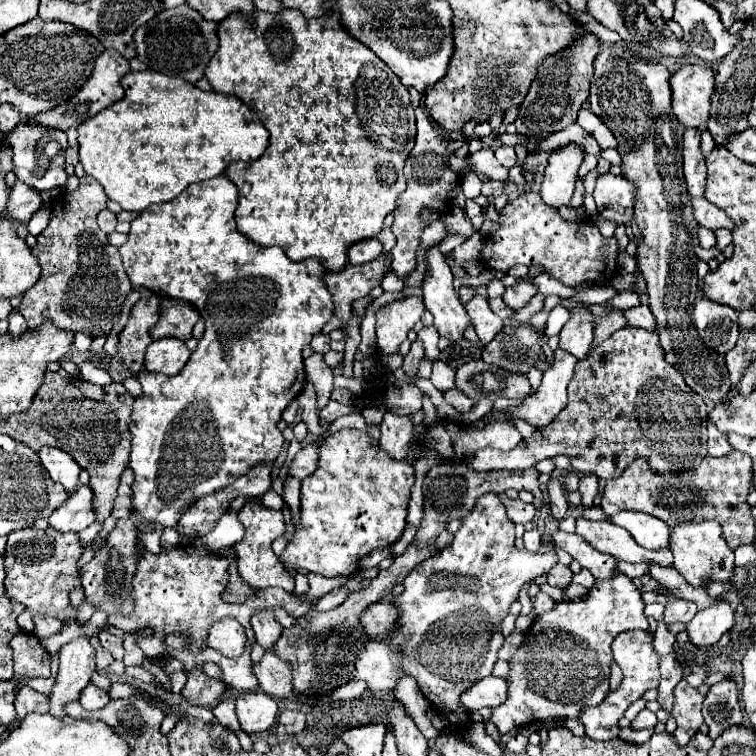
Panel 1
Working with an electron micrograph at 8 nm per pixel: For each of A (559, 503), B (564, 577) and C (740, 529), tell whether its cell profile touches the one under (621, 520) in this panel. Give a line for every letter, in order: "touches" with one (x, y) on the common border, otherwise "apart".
A: apart
B: apart
C: touches (644, 513)

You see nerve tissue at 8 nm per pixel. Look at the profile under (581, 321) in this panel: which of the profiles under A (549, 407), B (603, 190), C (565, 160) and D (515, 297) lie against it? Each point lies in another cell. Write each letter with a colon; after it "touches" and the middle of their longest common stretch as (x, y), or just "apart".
A: touches (569, 352)
B: apart
C: apart
D: apart

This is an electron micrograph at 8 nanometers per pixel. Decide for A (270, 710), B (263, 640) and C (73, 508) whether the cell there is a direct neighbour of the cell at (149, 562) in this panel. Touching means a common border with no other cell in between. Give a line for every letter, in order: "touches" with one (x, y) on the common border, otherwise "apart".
A: touches (249, 690)
B: touches (251, 623)
C: apart

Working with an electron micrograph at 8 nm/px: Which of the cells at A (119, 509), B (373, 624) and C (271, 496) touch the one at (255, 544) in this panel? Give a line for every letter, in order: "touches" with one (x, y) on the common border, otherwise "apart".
A: apart
B: apart
C: touches (269, 507)

